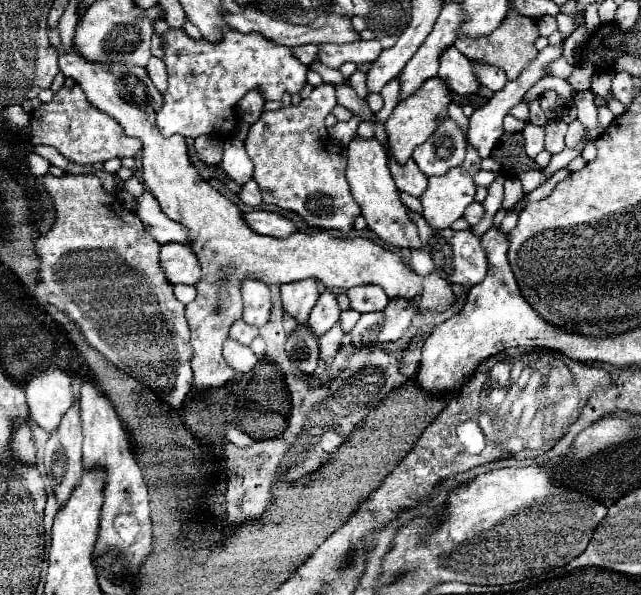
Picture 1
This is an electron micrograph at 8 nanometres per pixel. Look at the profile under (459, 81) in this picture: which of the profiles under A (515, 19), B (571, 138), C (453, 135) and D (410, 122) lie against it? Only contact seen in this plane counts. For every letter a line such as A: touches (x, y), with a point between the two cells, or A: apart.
A: touches (462, 53)
B: apart
C: apart
D: touches (445, 82)

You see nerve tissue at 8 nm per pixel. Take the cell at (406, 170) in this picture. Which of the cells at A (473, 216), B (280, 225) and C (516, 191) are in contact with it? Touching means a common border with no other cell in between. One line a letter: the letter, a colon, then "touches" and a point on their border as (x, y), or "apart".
A: apart
B: apart
C: apart

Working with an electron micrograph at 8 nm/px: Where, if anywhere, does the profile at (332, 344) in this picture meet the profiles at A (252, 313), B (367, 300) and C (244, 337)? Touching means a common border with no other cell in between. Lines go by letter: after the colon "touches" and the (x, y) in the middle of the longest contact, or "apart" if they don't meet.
A: apart
B: apart
C: apart

